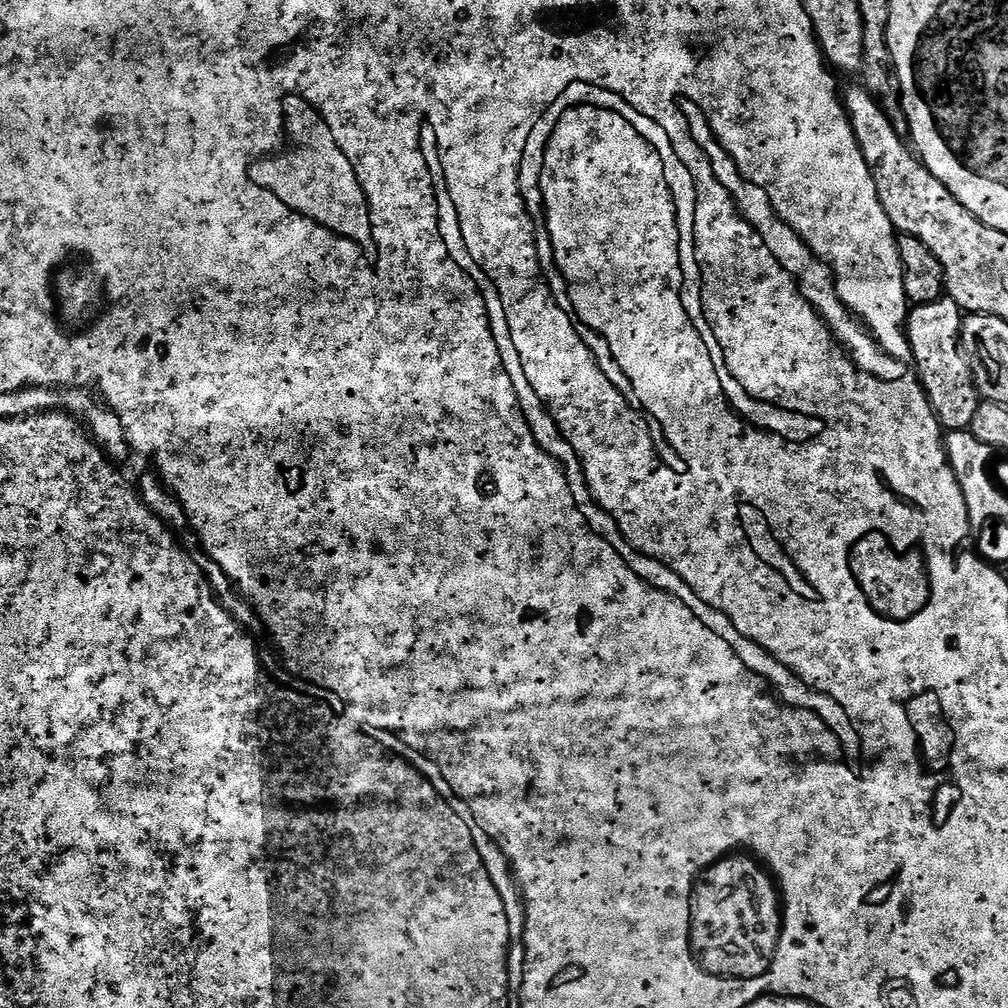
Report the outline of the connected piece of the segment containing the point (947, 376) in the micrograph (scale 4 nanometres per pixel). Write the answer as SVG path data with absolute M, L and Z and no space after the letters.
M941 298L929 304L917 304L909 311L906 331L916 360L920 385L940 420L941 429L962 432L971 429L974 414L982 402L968 360L960 348L962 309L954 301Z

